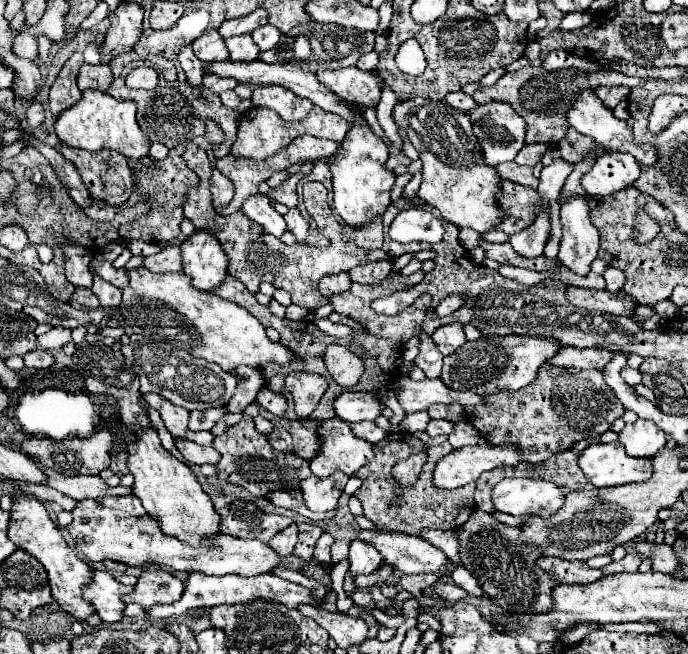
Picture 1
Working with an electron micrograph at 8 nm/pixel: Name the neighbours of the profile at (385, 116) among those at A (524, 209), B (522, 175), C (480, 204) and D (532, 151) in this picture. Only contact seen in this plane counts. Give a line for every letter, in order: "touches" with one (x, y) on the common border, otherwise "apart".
A: apart
B: apart
C: touches (393, 116)
D: apart

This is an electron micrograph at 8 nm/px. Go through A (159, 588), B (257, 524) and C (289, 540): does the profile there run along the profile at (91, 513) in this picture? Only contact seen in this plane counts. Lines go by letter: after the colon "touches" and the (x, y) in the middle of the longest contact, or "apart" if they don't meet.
A: touches (151, 566)
B: touches (244, 538)
C: touches (276, 551)

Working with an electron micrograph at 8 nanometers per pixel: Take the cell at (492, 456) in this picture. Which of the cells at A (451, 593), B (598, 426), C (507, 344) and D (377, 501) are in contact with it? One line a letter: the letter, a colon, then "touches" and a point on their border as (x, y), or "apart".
A: apart
B: touches (508, 440)
C: apart
D: touches (440, 487)

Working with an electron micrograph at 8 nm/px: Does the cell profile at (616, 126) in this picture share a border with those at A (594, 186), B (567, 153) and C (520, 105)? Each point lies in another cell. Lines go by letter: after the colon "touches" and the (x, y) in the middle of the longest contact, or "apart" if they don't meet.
A: touches (627, 153)
B: touches (583, 133)
C: touches (572, 104)

